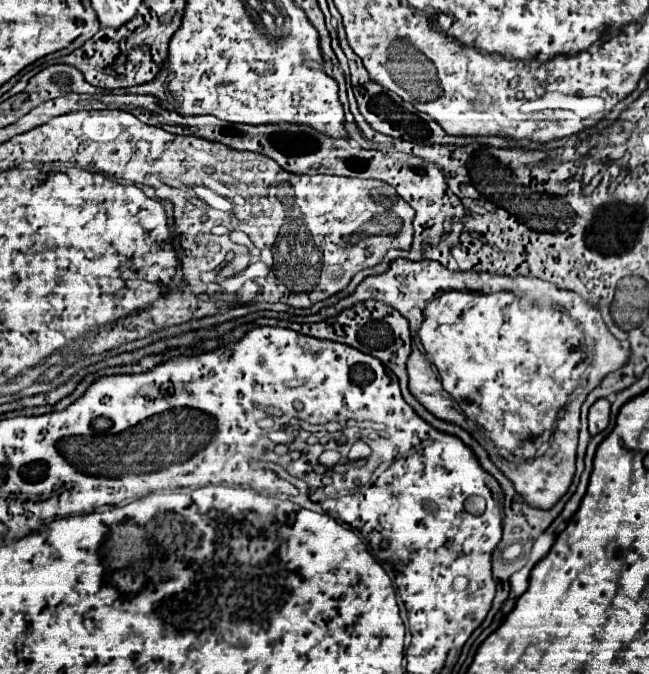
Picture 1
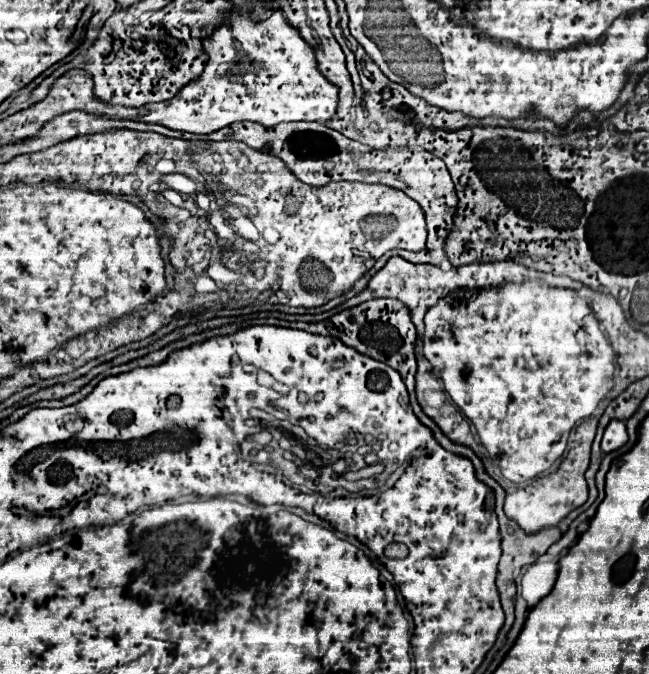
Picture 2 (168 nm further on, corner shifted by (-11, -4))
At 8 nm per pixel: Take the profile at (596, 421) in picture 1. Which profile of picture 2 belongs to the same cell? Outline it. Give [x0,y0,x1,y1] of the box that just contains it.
[602,420,628,452]

